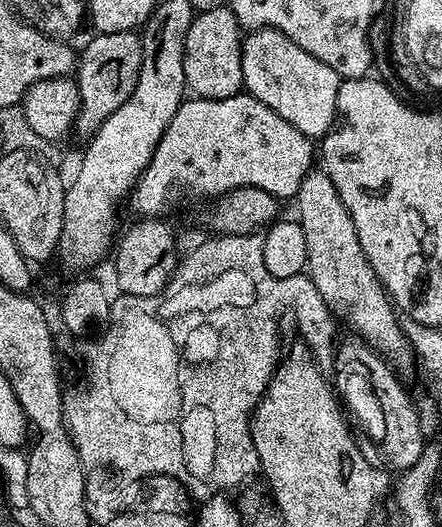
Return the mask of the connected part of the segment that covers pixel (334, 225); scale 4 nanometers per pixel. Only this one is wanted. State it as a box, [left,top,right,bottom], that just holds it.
[296,168,412,371]

